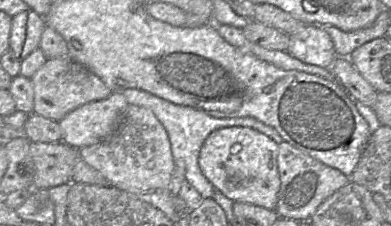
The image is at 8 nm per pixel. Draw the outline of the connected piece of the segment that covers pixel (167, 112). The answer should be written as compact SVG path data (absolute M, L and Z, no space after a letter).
M129 88L121 91L121 93L130 105L142 106L154 113L167 132L175 164L184 167L185 180L199 192L203 199L212 198L215 192L214 186L202 174L198 162L201 146L213 131L224 127L249 127L268 136L277 144L281 144L284 141L273 127L253 117L220 119L188 106L174 104L143 90Z

